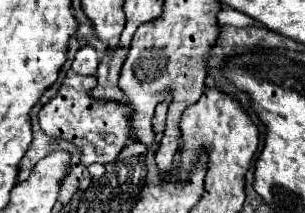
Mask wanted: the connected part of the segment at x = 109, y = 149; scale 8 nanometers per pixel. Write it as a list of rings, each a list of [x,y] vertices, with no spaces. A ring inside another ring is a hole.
[[[68,71],[58,89],[58,95],[52,97],[46,105],[42,105],[38,113],[38,121],[46,135],[74,141],[82,153],[84,165],[90,163],[106,165],[118,157],[126,139],[130,137],[130,125],[128,125],[130,109],[114,101],[104,101],[104,115],[102,115],[102,103],[88,95],[94,85],[96,85],[94,75],[78,75],[74,71]]]

